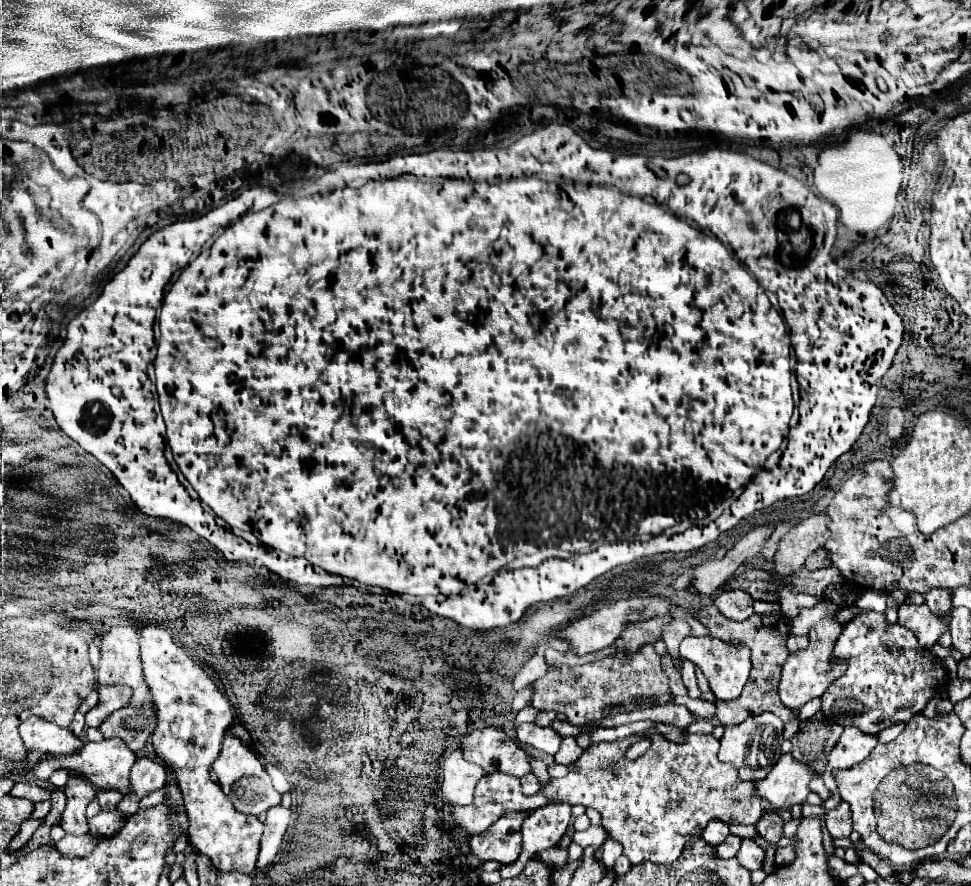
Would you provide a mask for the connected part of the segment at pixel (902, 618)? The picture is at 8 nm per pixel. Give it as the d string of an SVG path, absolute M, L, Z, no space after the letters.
M901 603L897 611L899 611L897 625L911 629L919 639L919 643L927 649L931 649L939 641L939 637L945 631L949 631L949 615L945 619L939 619L927 609L927 605Z

